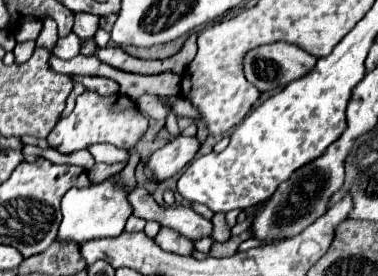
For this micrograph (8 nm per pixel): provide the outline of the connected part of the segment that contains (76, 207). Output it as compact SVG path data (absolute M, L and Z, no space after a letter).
M117 174L99 182L99 184L89 184L85 188L71 188L61 202L61 212L63 212L63 222L59 226L57 240L65 242L87 242L95 238L105 238L105 236L119 236L125 228L127 218L131 216L133 208L127 200L127 190L119 184Z

